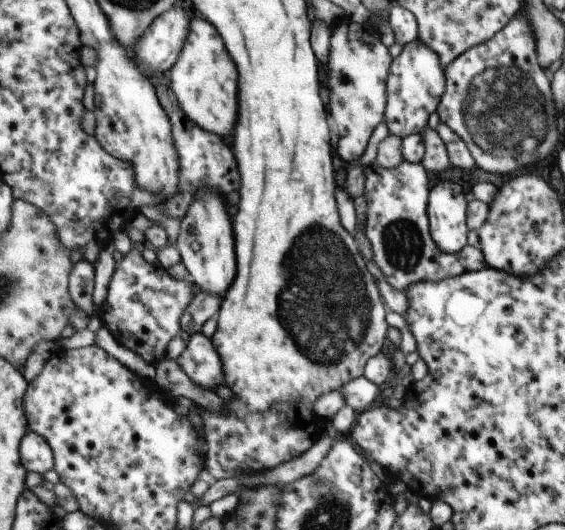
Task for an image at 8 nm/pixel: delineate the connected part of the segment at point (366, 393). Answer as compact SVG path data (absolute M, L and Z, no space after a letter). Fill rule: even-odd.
M364 376L362 378L354 378L352 382L346 382L340 388L346 406L350 406L356 414L362 414L364 410L370 410L374 404L380 404L380 390L382 388L374 386Z

